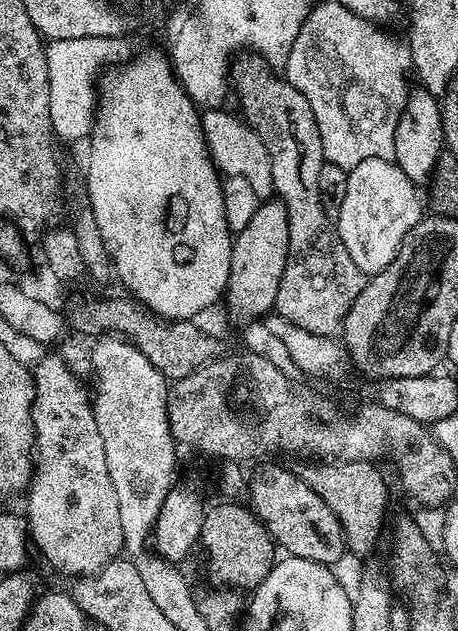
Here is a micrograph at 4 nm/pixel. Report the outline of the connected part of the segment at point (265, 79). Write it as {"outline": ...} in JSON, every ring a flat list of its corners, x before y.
{"outline":[[239,53,232,58,229,83,233,88,233,95,239,98,242,118,247,126,254,129,257,137,261,137,261,145,265,145,265,153,269,153,273,195,283,202,289,219,289,253,285,273,277,289,275,311,280,315,280,320,309,333,334,336,342,328,343,319,349,313,353,301,357,301,357,293,361,293,365,276,361,269,357,269,357,265,353,265,353,257,349,257,349,249,345,249,336,224,325,213,325,209,321,209,321,197,317,193,317,173,323,168,325,160,313,110,309,101,305,101,303,94,293,84,254,53]]}

